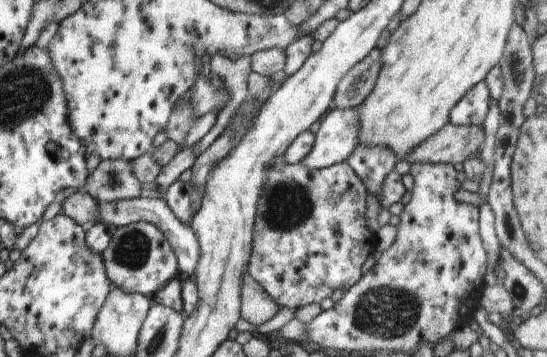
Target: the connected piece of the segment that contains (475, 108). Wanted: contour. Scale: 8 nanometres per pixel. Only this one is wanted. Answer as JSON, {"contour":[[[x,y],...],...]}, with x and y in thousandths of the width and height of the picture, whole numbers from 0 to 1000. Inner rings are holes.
{"contour":[[[878,227],[828,297],[823,311],[823,342],[841,353],[867,350],[879,359],[898,277],[890,235]]]}

